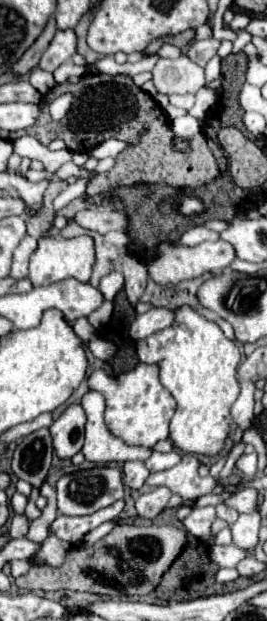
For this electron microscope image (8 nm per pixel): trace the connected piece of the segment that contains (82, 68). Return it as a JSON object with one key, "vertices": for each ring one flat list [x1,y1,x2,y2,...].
{"vertices":[[64,63,54,71,54,79,56,83,64,83,68,77,72,75,84,75,88,71,88,65,74,65,74,63]]}

